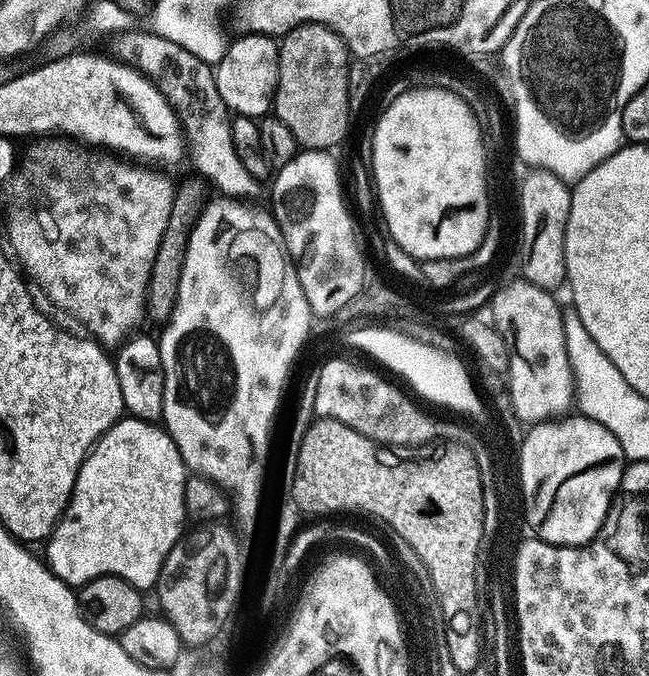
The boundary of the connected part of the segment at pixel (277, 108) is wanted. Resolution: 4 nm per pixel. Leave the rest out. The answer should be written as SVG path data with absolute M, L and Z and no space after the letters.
M303 24L290 30L279 41L278 86L274 101L274 115L281 120L304 150L332 150L348 136L347 76L350 63L348 47L334 30L321 24Z

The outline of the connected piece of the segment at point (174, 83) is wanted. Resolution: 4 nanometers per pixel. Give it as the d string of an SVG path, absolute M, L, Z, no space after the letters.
M142 30L125 32L121 35L117 35L114 42L116 42L117 52L115 52L115 55L119 57L119 59L123 61L123 63L130 64L132 65L132 67L137 68L138 71L140 71L140 73L142 73L142 75L145 76L147 80L149 80L150 82L154 82L154 86L158 86L158 90L160 91L160 93L162 93L164 97L167 98L167 100L170 102L170 106L174 110L174 114L176 115L176 117L178 117L178 119L180 119L180 127L184 129L184 135L186 137L186 148L187 151L190 153L190 160L192 156L193 166L201 172L197 173L199 173L199 175L203 177L203 179L207 181L207 183L211 185L211 187L215 189L215 191L217 188L217 190L220 191L217 193L219 193L221 197L233 198L244 202L253 202L252 200L260 200L263 198L263 196L265 199L265 185L263 188L263 186L260 185L263 183L261 183L261 181L254 174L250 174L250 170L246 170L246 166L242 166L242 158L238 158L238 154L234 150L234 144L232 142L232 125L230 121L230 113L228 107L226 107L226 105L224 105L224 103L222 102L222 94L218 94L218 86L216 85L216 74L213 65L202 62L202 58L194 58L194 54L190 54L190 50L186 50L182 46L178 46L177 44L175 44L174 42L170 42L166 38L162 38L156 32L151 30L145 30L145 32L142 32Z

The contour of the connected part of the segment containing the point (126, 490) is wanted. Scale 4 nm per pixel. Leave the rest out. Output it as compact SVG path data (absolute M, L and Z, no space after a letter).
M121 418L85 456L74 482L72 497L46 541L46 563L63 584L83 586L99 576L117 576L141 590L152 590L162 562L185 531L184 482L186 469L172 437L159 423Z

